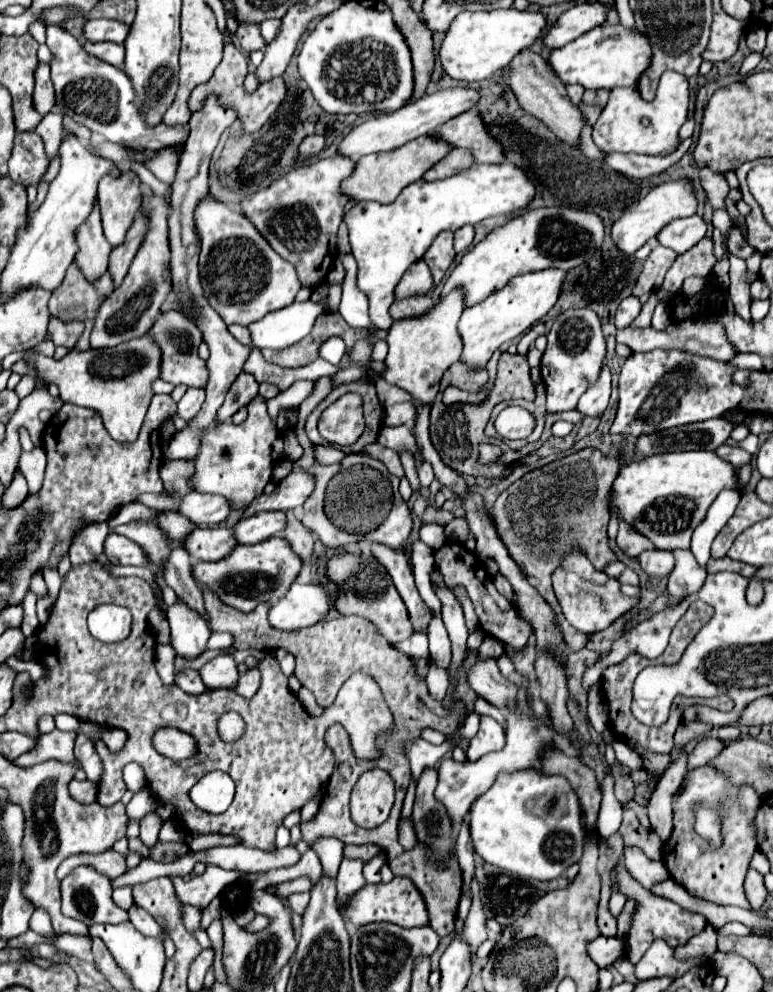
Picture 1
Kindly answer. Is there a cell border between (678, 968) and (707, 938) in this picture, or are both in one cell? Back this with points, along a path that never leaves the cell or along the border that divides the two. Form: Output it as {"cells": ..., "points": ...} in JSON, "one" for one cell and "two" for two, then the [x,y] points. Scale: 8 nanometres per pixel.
{"cells":"two","points":[[673,947],[675,957],[681,961],[690,961],[694,958],[702,956],[707,956],[708,958]]}

